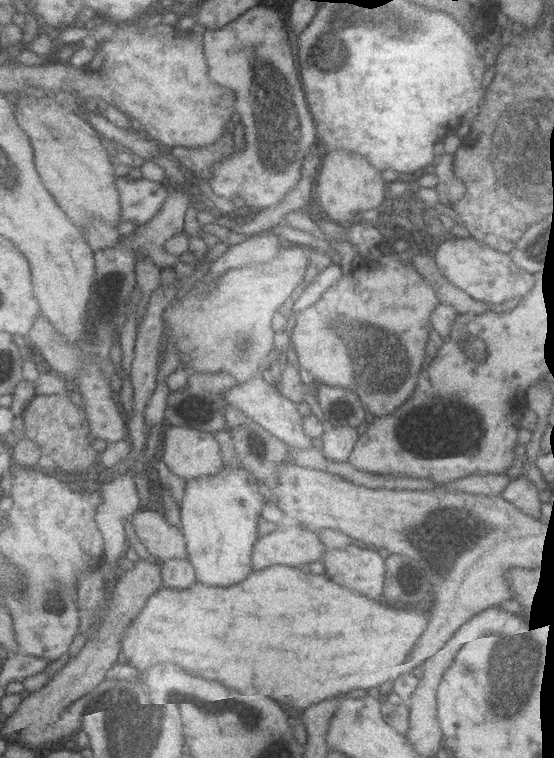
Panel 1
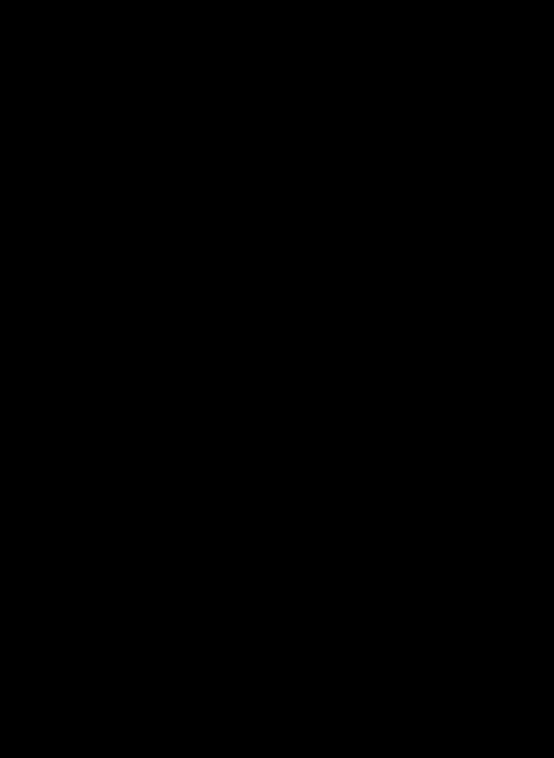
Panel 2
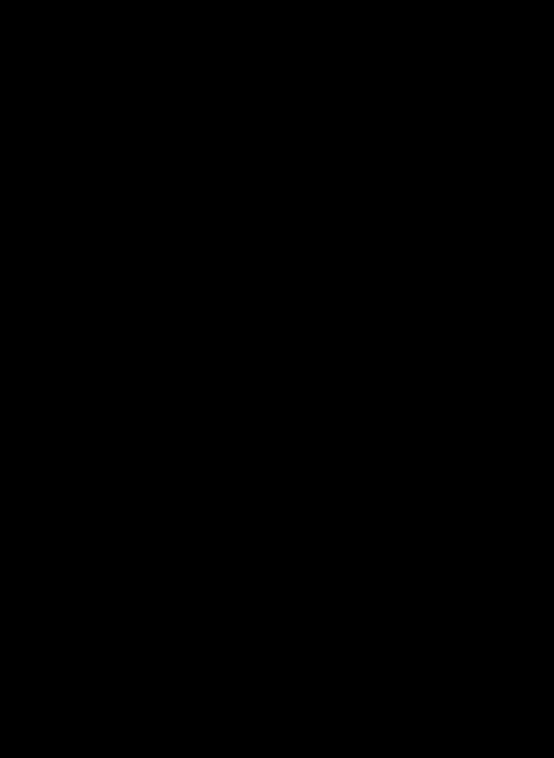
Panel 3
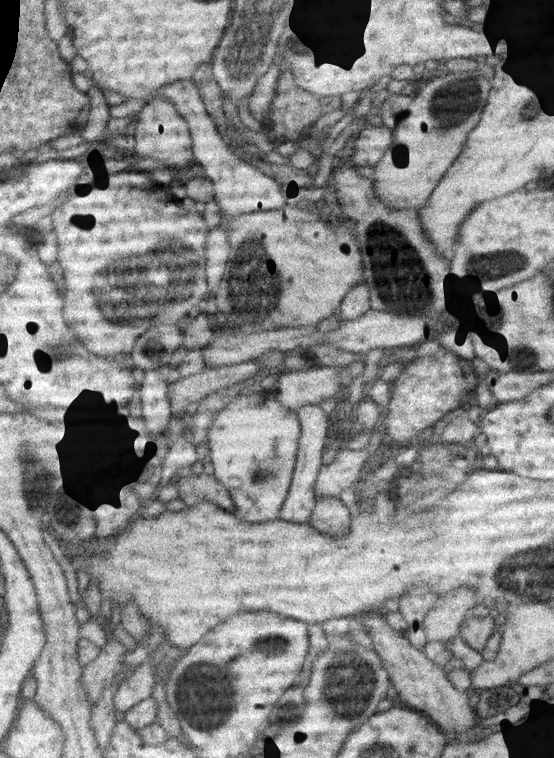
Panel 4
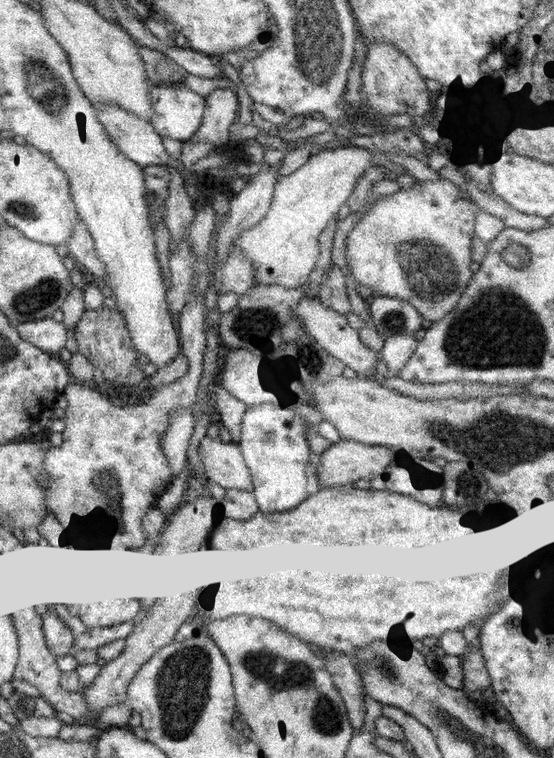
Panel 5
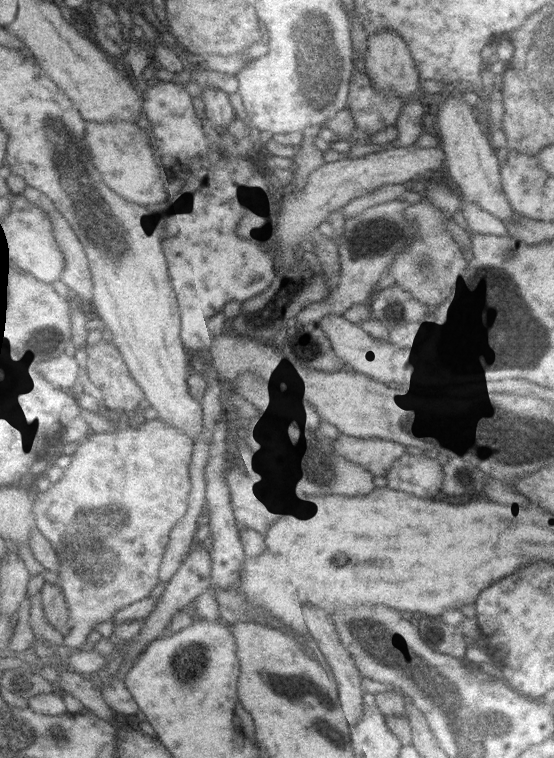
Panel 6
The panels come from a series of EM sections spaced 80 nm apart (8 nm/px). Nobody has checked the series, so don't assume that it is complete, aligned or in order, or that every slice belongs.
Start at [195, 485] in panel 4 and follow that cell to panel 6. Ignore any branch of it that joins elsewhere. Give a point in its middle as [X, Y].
[377, 455]

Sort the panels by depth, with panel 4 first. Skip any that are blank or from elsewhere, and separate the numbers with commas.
4, 1, 5, 6

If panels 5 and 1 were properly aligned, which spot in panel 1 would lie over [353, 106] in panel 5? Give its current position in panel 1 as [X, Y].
[310, 203]

